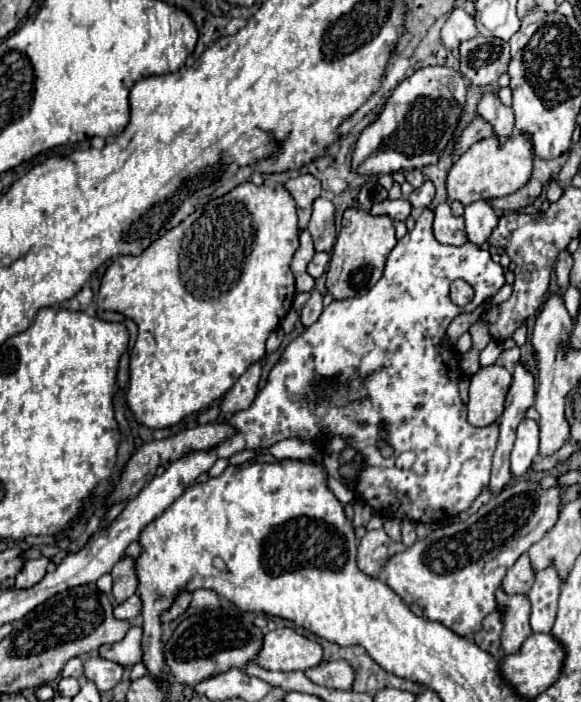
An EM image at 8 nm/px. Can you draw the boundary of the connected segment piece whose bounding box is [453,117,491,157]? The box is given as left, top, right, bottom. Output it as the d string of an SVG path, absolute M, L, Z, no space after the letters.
M475 117L465 129L463 133L459 135L459 139L455 141L455 147L453 147L453 157L459 157L461 153L465 153L473 143L485 139L491 135L491 125L485 123L481 117Z

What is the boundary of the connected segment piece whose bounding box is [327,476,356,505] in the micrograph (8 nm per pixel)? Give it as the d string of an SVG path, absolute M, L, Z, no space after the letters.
M328 476L327 485L333 492L336 498L343 504L353 504L356 501L356 494L352 490L346 489L346 487L336 480L332 476Z

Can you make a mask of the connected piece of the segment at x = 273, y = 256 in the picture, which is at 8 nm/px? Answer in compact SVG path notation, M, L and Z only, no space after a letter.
M241 183L227 195L209 201L205 207L197 209L193 215L189 215L183 223L179 223L175 229L167 231L163 237L153 241L141 255L123 255L117 257L107 273L101 279L101 289L97 295L97 307L103 311L117 311L125 313L135 321L139 327L139 337L135 341L135 347L131 351L131 363L129 363L129 389L127 389L127 407L133 411L137 423L149 427L149 429L165 429L177 425L185 417L199 413L201 409L207 409L213 401L219 401L233 385L235 381L253 365L253 361L259 361L265 355L265 341L267 337L279 327L283 317L289 313L293 297L295 297L295 277L291 273L291 261L293 253L299 245L299 227L297 227L297 213L295 213L295 201L285 191L283 185L253 185L253 183Z

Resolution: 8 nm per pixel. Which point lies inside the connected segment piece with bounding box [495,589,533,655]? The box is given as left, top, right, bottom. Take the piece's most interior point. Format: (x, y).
(516, 627)

